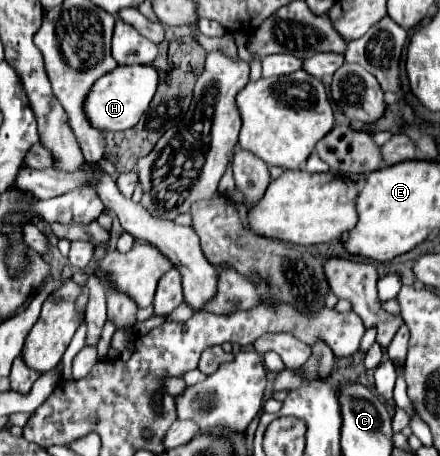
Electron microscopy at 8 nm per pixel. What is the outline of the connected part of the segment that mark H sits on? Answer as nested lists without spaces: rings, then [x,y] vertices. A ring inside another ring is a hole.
[[[141,64],[117,66],[109,74],[103,74],[103,78],[99,78],[95,82],[95,86],[91,86],[91,90],[87,92],[87,98],[83,100],[87,120],[91,120],[91,126],[95,126],[103,132],[133,128],[139,122],[139,118],[143,116],[143,112],[147,110],[151,98],[155,96],[157,78],[159,76],[153,66],[141,66]]]

